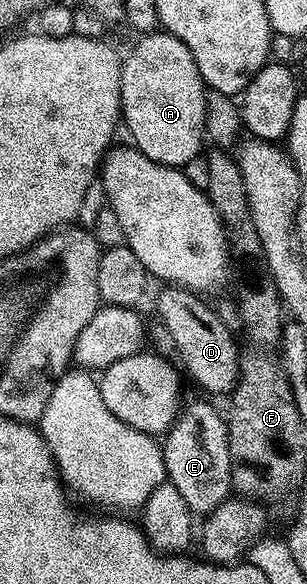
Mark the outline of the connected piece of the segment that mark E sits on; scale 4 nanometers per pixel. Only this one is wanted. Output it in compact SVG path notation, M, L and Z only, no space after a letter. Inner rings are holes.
M198 399L181 408L162 441L165 476L189 505L194 515L207 515L231 494L232 458L229 455L227 420Z

